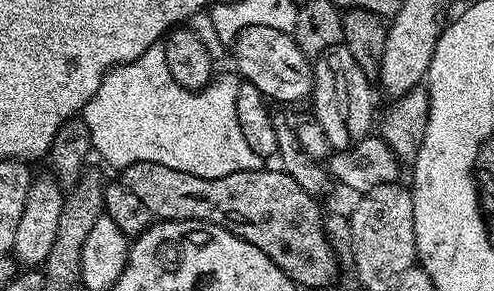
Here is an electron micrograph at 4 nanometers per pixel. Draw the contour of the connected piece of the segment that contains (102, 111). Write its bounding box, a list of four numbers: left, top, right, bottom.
[81,43,264,177]

